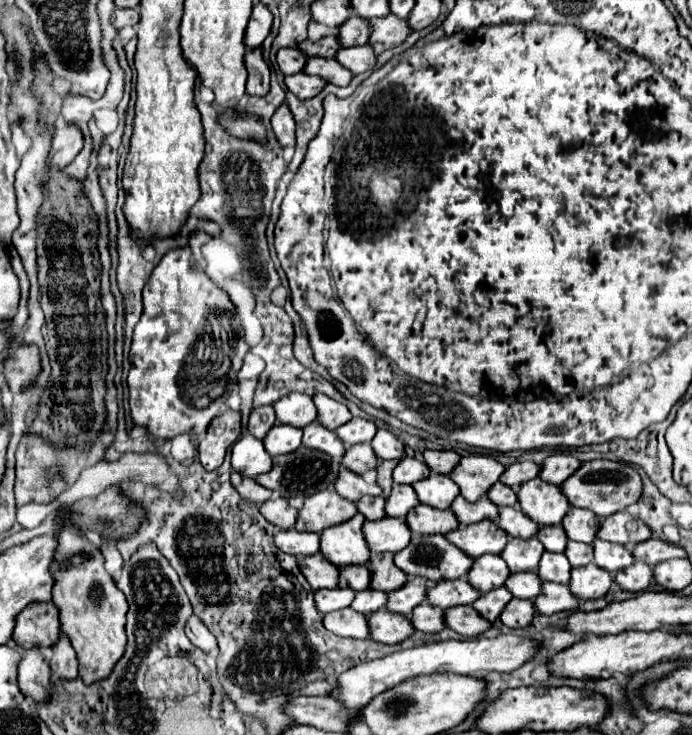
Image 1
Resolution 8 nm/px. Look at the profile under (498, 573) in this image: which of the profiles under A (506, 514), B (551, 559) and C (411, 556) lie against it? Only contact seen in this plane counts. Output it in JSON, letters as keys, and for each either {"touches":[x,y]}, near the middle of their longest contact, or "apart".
{"A":"apart","B":"apart","C":{"touches":[470,568]}}

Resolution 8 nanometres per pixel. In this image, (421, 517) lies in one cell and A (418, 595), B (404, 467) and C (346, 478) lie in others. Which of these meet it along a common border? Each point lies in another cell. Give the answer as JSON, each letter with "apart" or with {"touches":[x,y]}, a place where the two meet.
{"A":"apart","B":"apart","C":"apart"}

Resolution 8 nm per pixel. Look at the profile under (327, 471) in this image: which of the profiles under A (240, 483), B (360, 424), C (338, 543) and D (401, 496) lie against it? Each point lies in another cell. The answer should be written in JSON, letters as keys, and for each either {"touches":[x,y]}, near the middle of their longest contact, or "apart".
{"A":{"touches":[263,485]},"B":"apart","C":"apart","D":"apart"}

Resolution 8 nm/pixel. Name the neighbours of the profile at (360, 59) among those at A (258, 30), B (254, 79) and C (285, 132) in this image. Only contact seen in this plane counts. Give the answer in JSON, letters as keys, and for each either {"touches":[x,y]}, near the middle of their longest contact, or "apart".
{"A":"apart","B":"apart","C":"apart"}

